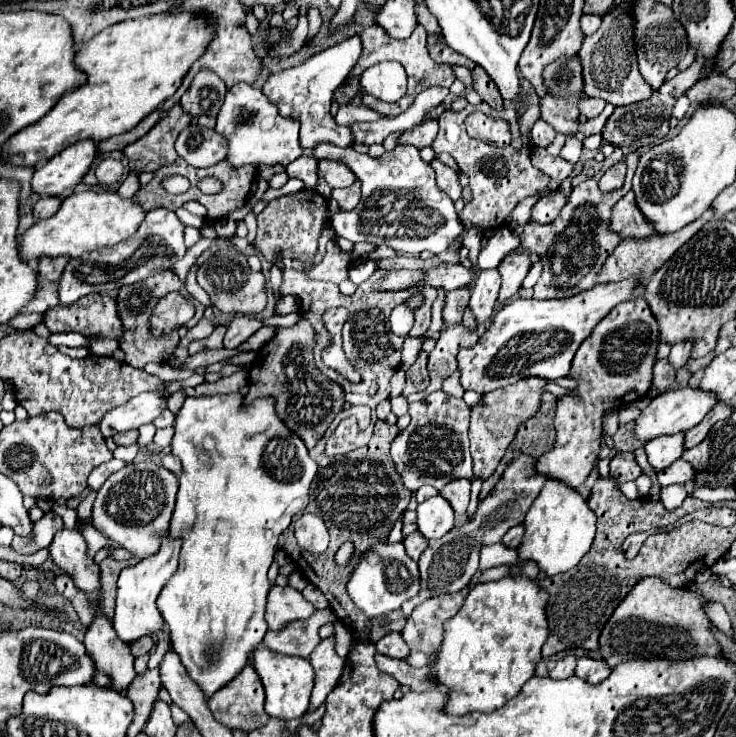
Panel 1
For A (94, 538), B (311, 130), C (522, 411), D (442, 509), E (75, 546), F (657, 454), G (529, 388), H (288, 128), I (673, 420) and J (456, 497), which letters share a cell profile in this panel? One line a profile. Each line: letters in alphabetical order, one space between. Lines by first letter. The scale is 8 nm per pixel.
A
B
C G
D
E
F
H
I
J

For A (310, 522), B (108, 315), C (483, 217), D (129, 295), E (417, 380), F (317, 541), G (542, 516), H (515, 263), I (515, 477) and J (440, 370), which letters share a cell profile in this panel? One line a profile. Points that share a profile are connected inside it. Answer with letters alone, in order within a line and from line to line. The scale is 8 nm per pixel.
A F
B
C
D
E
G
H
I
J

